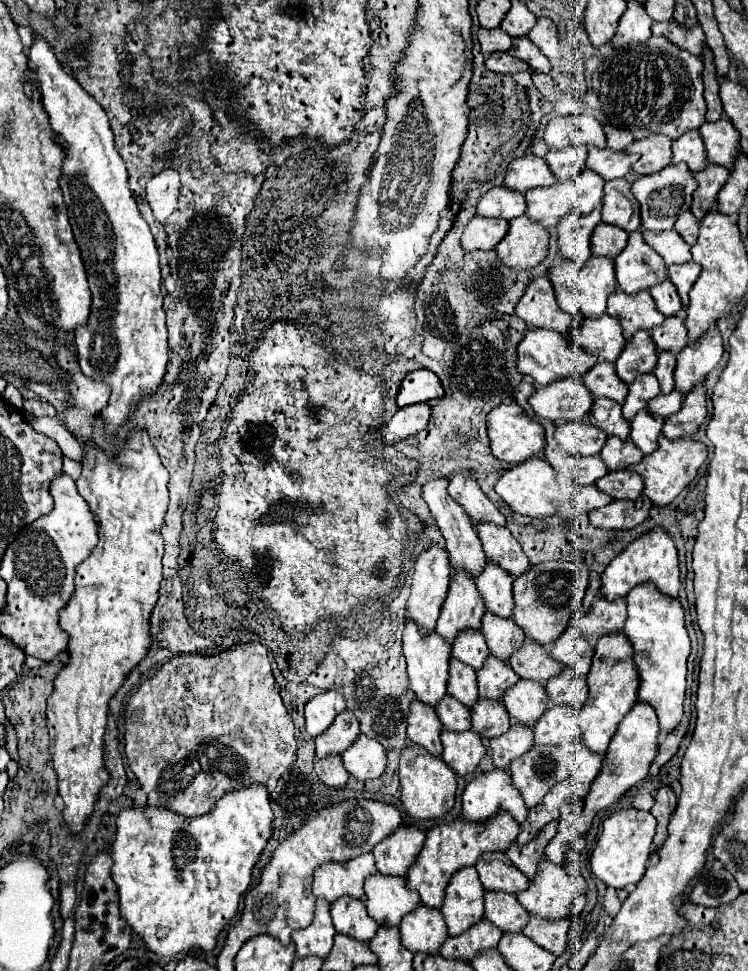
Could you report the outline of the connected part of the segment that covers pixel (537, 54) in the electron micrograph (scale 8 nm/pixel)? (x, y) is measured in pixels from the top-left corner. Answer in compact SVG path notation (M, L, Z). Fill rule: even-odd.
M525 36L525 38L519 38L519 40L513 40L513 48L509 50L511 56L527 62L535 72L543 72L547 74L551 70L551 64L547 60L547 56L541 54L541 50Z

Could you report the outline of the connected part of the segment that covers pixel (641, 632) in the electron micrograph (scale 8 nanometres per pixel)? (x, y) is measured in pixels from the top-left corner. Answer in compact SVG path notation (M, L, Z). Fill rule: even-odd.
M651 582L635 586L627 594L627 620L623 626L627 638L633 644L633 658L641 676L639 700L649 702L661 726L661 736L667 736L677 728L683 718L683 698L685 698L685 676L687 676L687 656L691 650L689 634L683 622L683 608L679 598L671 598L657 590Z

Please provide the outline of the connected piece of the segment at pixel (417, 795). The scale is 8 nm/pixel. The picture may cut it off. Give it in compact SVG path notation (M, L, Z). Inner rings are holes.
M405 746L399 758L399 780L401 780L401 802L417 820L433 820L447 814L455 804L457 774L439 758L429 754L423 746Z

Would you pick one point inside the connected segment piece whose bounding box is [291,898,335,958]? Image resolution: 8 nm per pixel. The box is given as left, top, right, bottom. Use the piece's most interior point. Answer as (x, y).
(317, 939)

